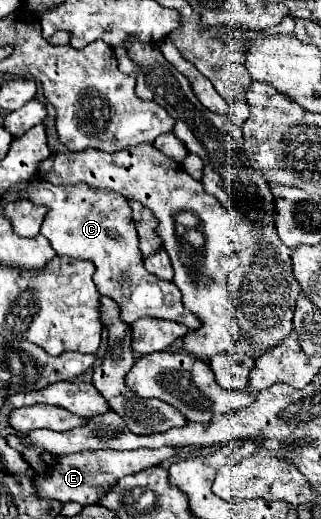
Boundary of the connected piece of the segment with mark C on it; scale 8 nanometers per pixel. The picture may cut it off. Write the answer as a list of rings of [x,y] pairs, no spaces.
[[[38,177],[28,181],[26,193],[28,201],[48,209],[40,233],[50,241],[56,253],[72,259],[90,259],[96,265],[94,283],[102,295],[108,295],[118,303],[120,321],[132,325],[142,317],[154,317],[182,323],[188,329],[200,327],[200,319],[182,305],[180,289],[172,281],[152,277],[152,273],[144,269],[138,233],[124,197],[112,191],[92,189],[84,183],[54,185]]]

